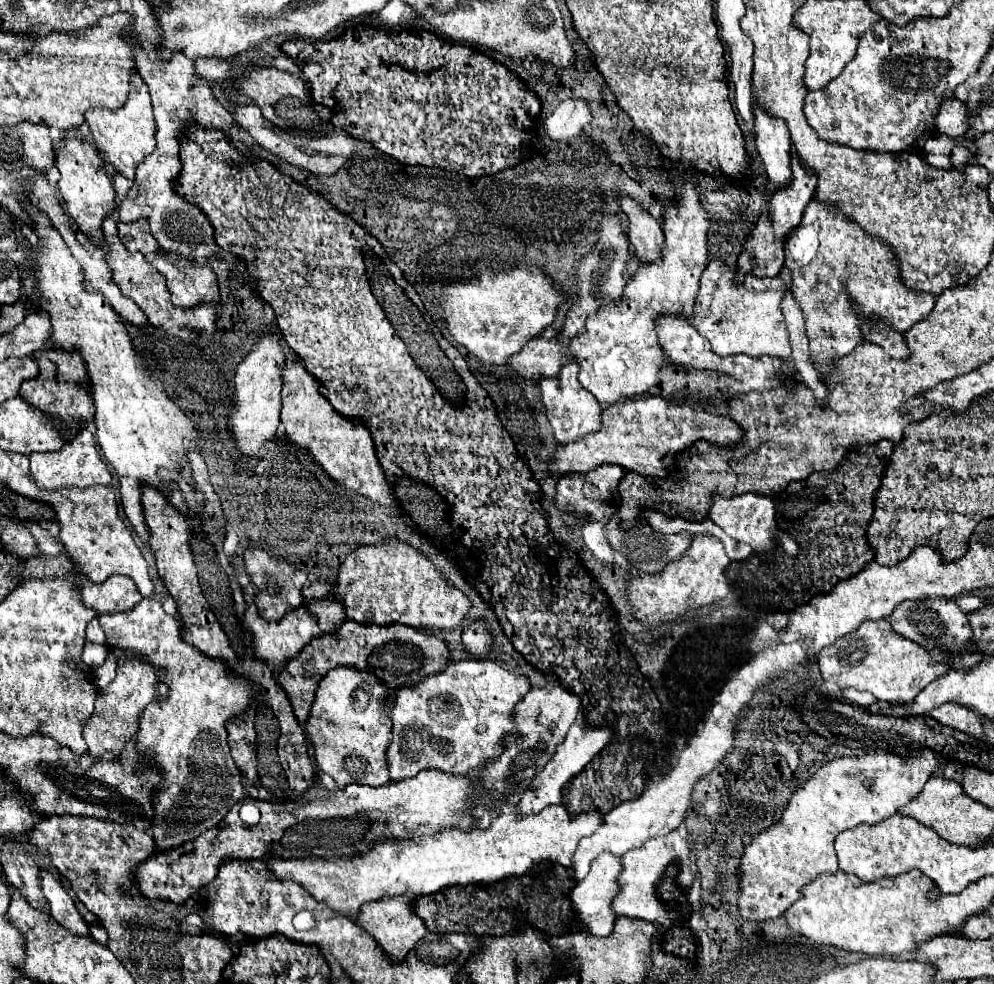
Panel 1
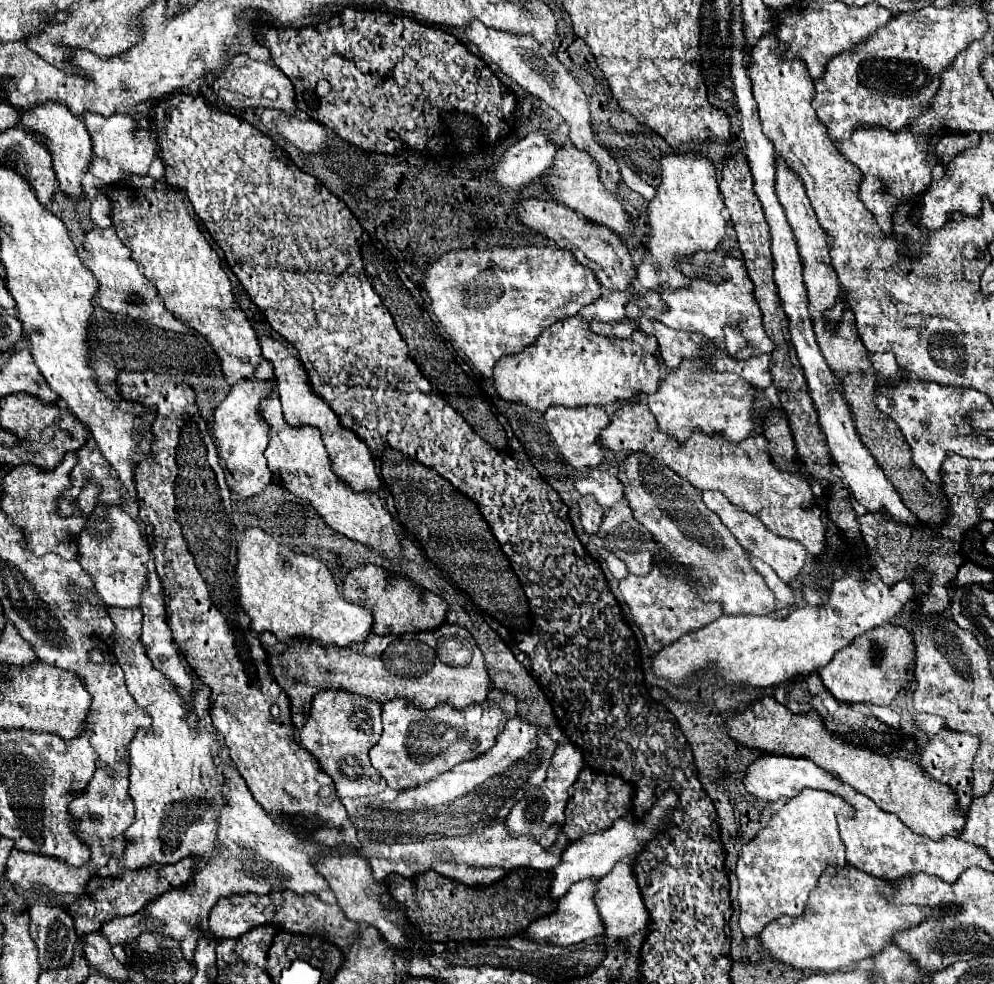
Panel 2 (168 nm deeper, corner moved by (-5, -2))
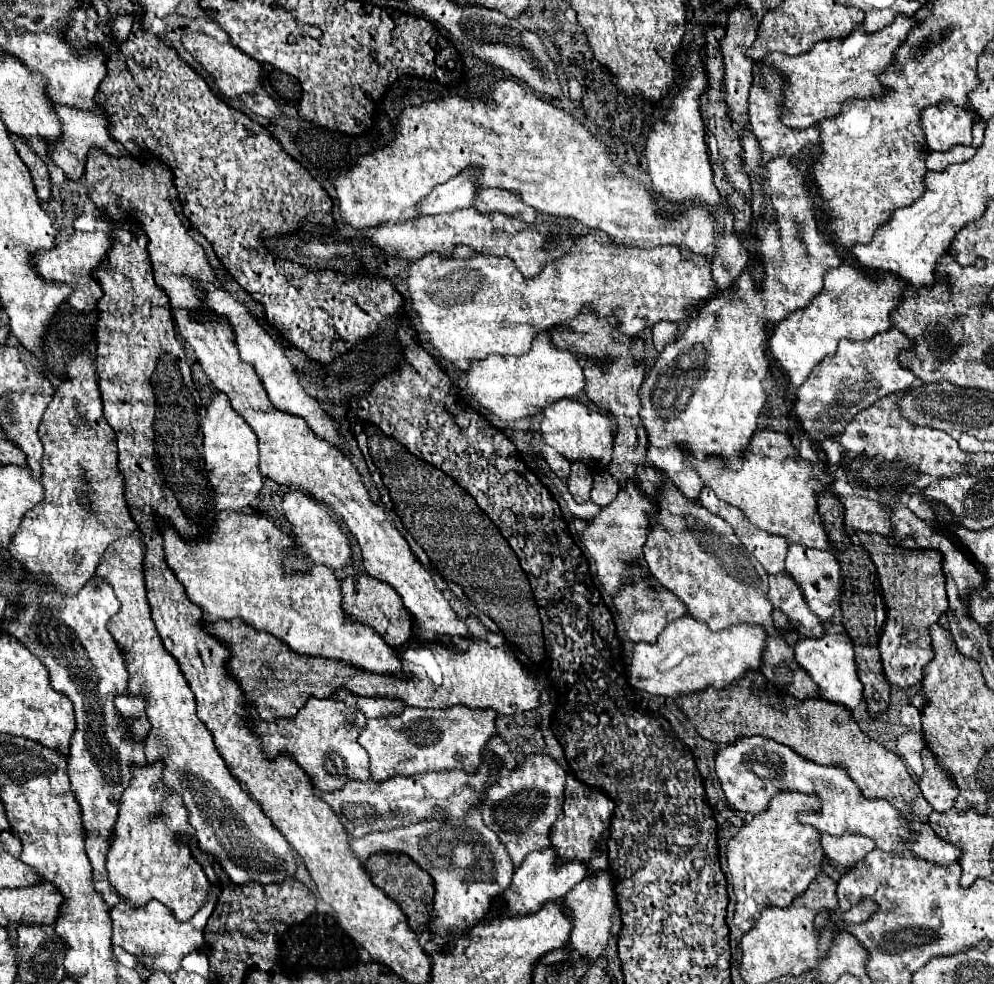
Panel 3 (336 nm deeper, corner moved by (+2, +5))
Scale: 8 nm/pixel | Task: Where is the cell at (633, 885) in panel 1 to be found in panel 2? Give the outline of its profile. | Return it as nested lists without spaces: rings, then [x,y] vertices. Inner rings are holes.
[[[632,860],[618,862],[608,876],[600,878],[598,890],[596,890],[596,906],[606,926],[606,936],[610,942],[626,940],[634,932],[648,928],[648,910],[644,908],[644,898],[640,896],[640,888],[636,884],[636,878],[632,876]]]

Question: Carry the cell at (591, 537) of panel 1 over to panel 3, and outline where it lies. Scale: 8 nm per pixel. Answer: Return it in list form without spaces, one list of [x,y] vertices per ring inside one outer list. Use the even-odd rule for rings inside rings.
[[[583,461],[571,463],[571,473],[567,477],[567,487],[569,487],[569,493],[573,495],[573,499],[577,503],[589,501],[589,493],[591,493],[591,487],[593,487],[593,475]]]

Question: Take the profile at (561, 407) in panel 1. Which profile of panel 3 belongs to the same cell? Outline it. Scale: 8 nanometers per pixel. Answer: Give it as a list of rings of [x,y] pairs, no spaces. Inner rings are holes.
[[[561,399],[549,409],[543,411],[543,421],[541,421],[541,433],[547,445],[555,447],[565,459],[569,461],[585,461],[585,465],[591,471],[603,471],[607,469],[613,453],[613,431],[611,431],[611,421],[605,413],[571,401],[571,399]]]

